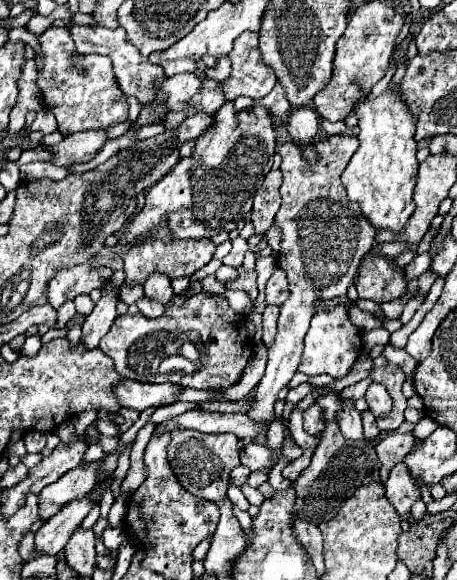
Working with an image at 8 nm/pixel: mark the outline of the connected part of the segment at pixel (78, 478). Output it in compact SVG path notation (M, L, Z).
M118 452L106 454L100 464L88 464L88 466L74 468L72 472L68 472L58 482L48 484L38 494L38 498L40 498L40 518L46 522L56 512L60 512L68 502L72 502L76 498L84 498L92 490L92 486L96 484L98 474L102 478L106 478L108 472L116 470L116 460L118 460Z

